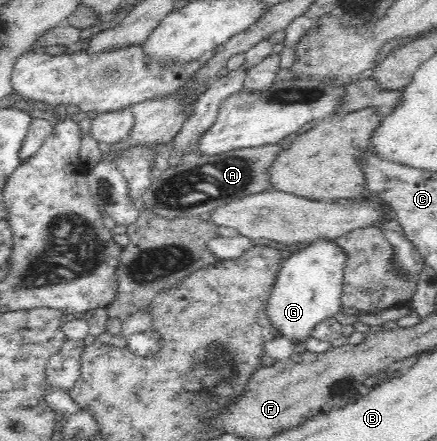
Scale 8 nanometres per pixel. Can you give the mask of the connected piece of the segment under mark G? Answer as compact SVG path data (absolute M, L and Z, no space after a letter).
M318 239L307 244L307 248L299 250L297 254L291 254L290 258L284 260L276 278L273 294L267 304L267 317L271 325L279 331L280 336L293 340L295 344L301 340L310 338L317 324L329 319L339 313L342 307L343 282L347 255L335 240Z

